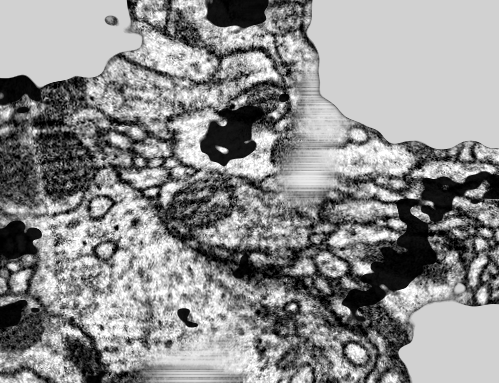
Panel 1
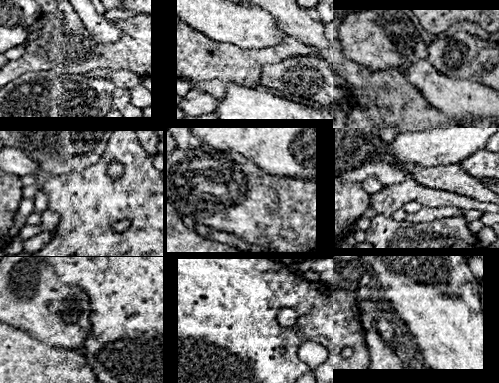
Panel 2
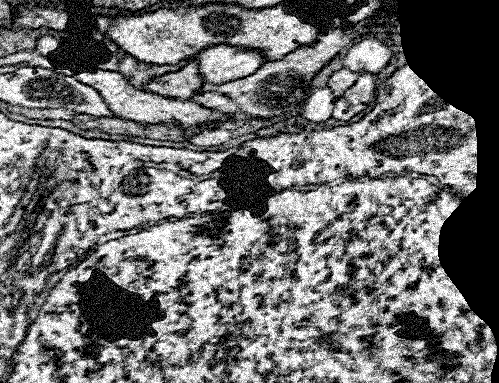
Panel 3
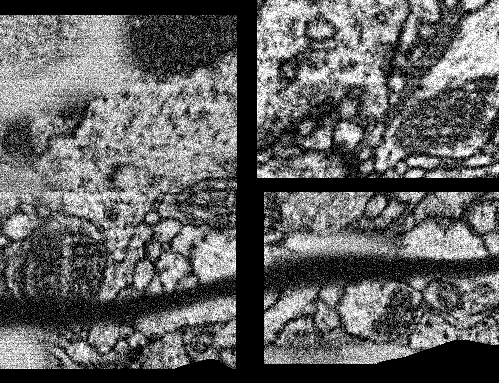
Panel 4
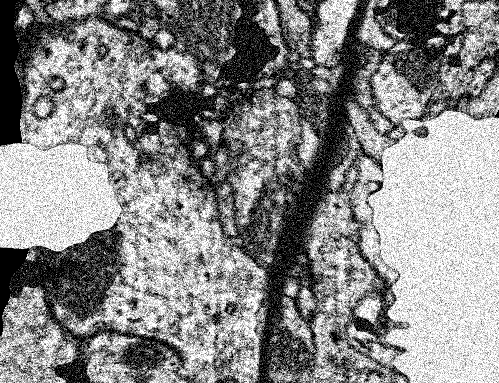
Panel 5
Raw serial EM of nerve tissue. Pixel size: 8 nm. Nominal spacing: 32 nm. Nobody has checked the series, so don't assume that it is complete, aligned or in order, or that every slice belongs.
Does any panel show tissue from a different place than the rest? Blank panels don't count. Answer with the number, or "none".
3

